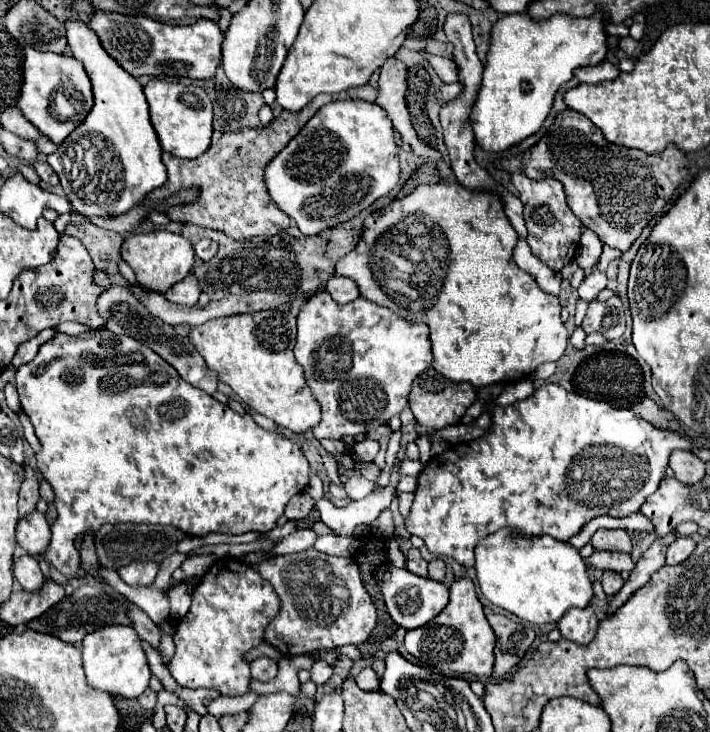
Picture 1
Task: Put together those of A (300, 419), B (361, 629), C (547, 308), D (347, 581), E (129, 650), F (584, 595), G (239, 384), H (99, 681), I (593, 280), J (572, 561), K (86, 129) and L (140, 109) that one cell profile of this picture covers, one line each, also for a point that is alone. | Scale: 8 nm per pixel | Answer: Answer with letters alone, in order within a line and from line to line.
A G
B D
C
E H
F J
I
K L

